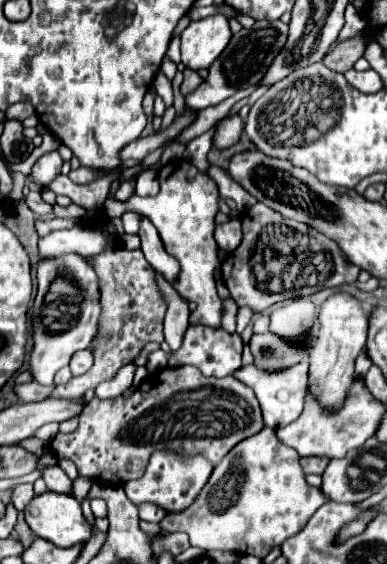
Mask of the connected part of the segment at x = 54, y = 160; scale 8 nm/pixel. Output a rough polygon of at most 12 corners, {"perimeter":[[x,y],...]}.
{"perimeter":[[44,154],[32,168],[30,184],[48,186],[62,168],[60,154]]}

